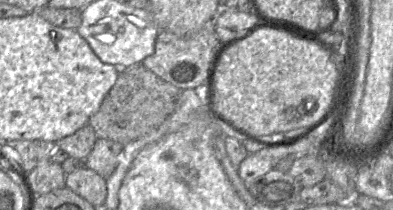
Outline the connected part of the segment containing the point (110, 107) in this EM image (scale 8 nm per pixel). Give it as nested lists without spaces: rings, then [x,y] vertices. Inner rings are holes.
[[[142,63],[120,68],[115,84],[104,97],[98,111],[90,117],[88,124],[94,129],[97,139],[108,139],[126,145],[156,130],[168,119],[179,107],[181,92],[179,88],[146,69]]]

